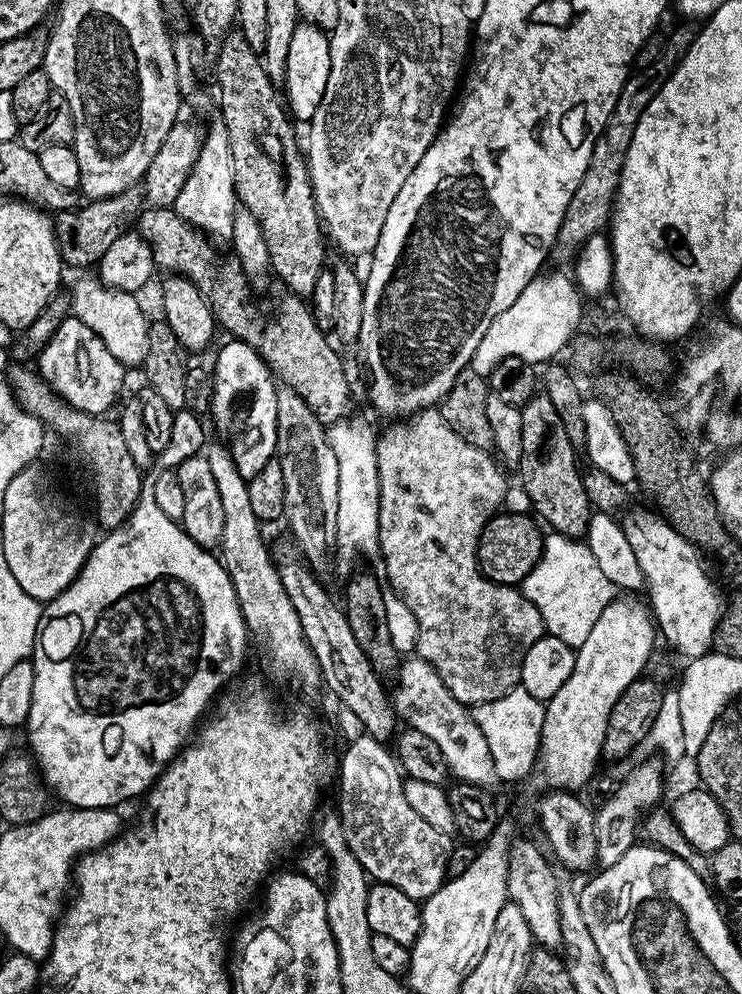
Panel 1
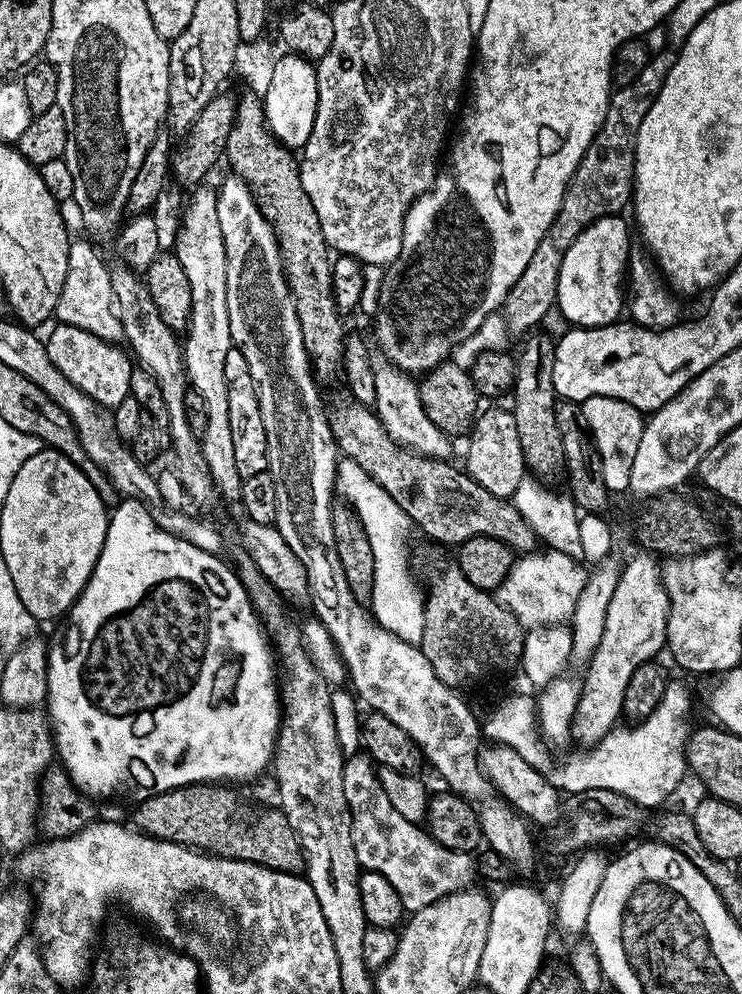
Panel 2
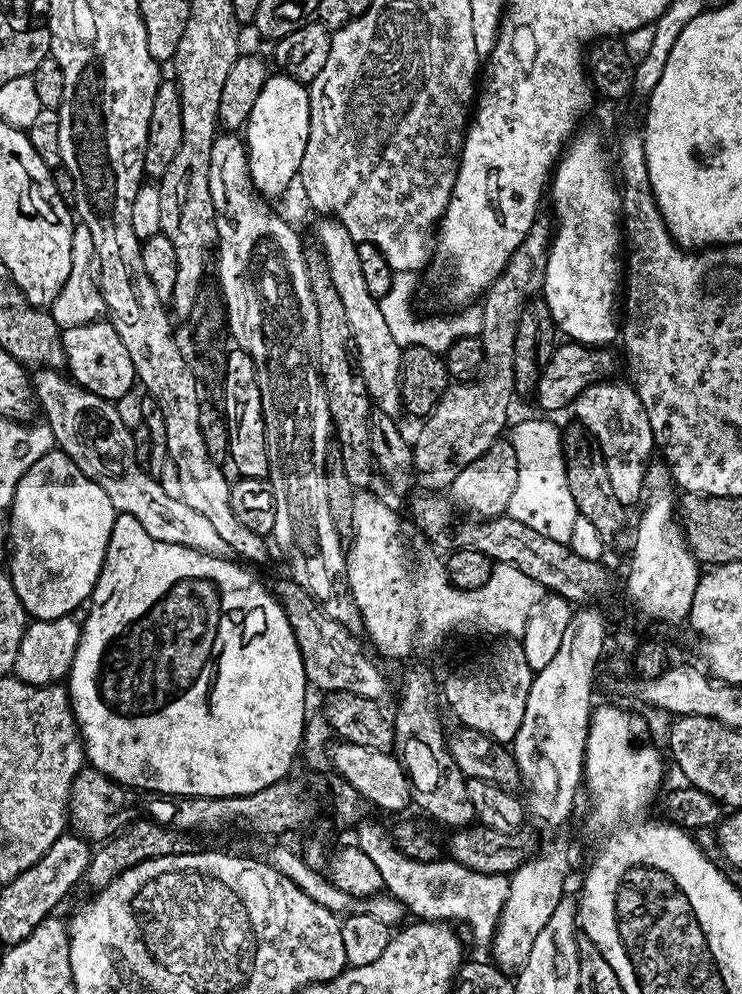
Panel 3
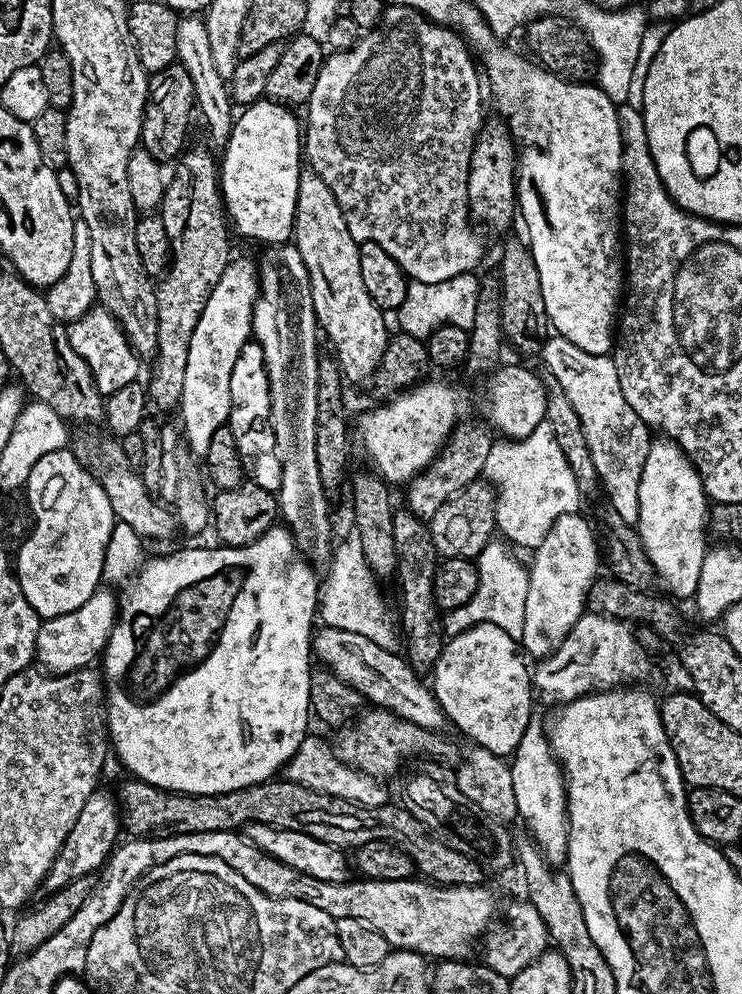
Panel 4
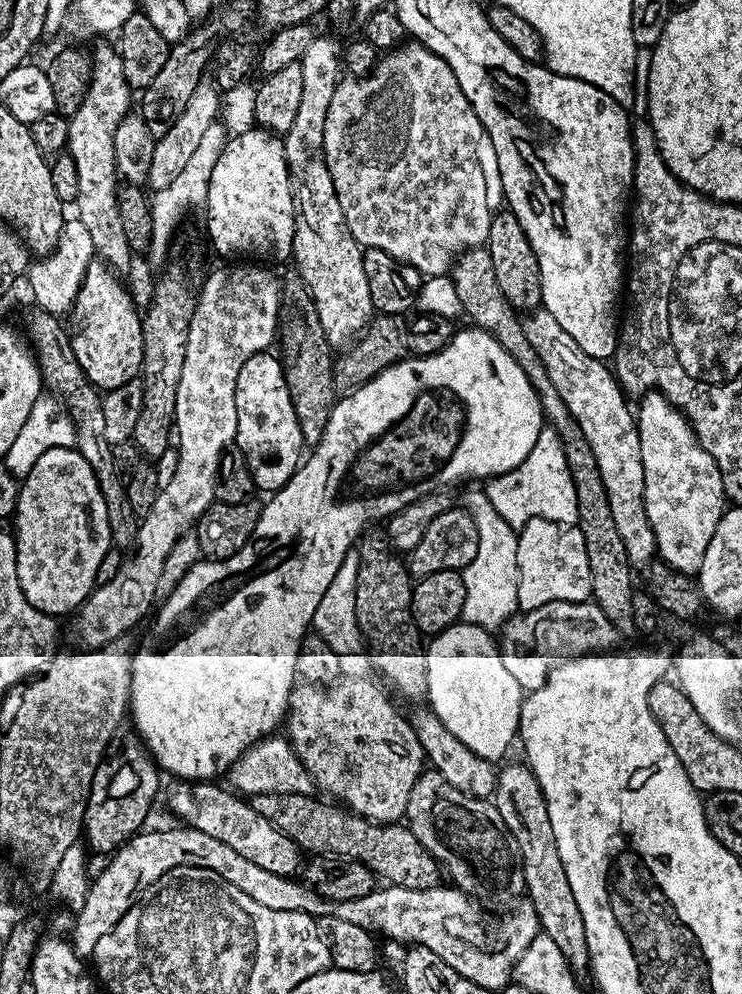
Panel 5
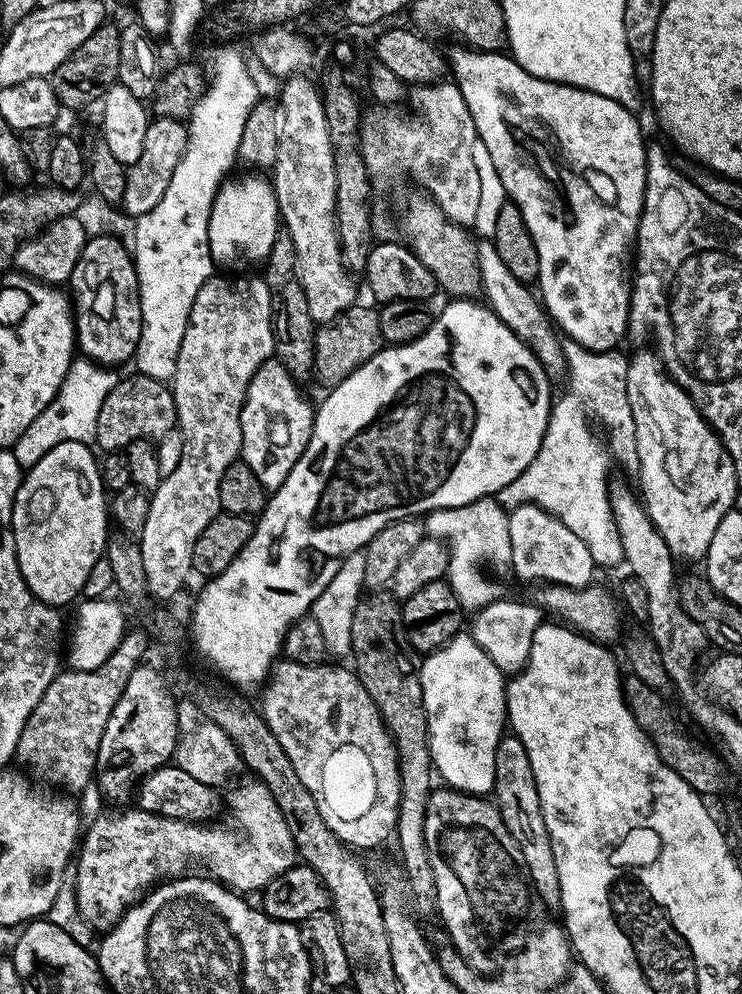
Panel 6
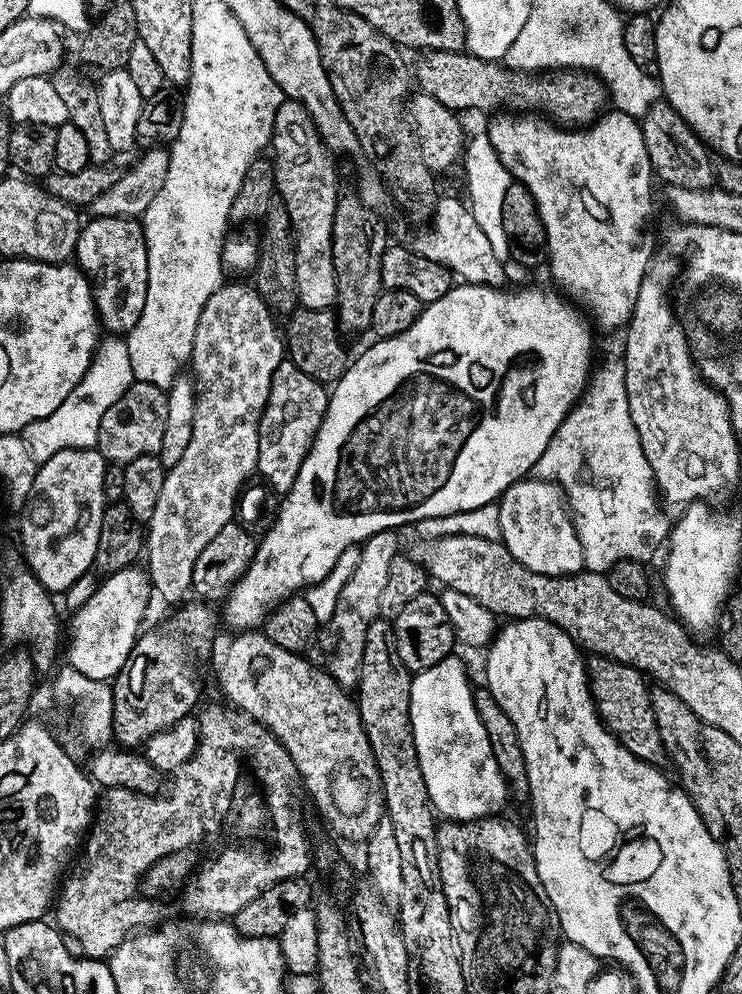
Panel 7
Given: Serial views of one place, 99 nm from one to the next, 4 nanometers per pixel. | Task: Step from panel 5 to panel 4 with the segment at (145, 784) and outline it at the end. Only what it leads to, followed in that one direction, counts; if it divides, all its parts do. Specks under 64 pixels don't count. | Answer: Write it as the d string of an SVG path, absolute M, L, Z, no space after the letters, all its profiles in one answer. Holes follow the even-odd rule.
M103 790L92 792L90 798L86 798L86 806L82 806L78 813L78 822L74 822L70 834L66 834L66 842L62 842L62 850L46 874L43 891L53 893L84 875L99 873L117 847L116 835L119 832L122 832L122 820L117 797Z

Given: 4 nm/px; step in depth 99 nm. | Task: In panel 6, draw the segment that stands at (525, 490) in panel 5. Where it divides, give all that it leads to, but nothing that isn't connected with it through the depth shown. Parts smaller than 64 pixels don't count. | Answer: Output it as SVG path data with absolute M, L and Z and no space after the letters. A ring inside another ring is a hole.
M568 340L563 349L568 393L552 405L546 434L542 438L542 446L538 446L538 454L534 454L534 462L530 462L530 466L526 466L526 470L510 482L510 486L498 493L498 499L506 510L527 504L538 505L559 518L562 526L567 526L572 533L578 534L578 538L582 538L582 542L586 542L586 550L590 550L590 558L597 569L612 568L615 564L624 564L624 550L608 497L608 452L588 425L588 408L608 423L621 462L635 465L634 414L626 394L629 357L623 356L620 350L591 352L573 340Z

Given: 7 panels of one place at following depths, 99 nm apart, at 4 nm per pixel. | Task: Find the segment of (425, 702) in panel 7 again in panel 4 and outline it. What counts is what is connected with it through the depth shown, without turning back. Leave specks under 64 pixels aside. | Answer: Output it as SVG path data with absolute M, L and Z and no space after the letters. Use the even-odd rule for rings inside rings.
M478 623L449 637L432 669L432 691L451 725L501 758L516 751L533 719L534 685L521 657L515 637L493 623Z

